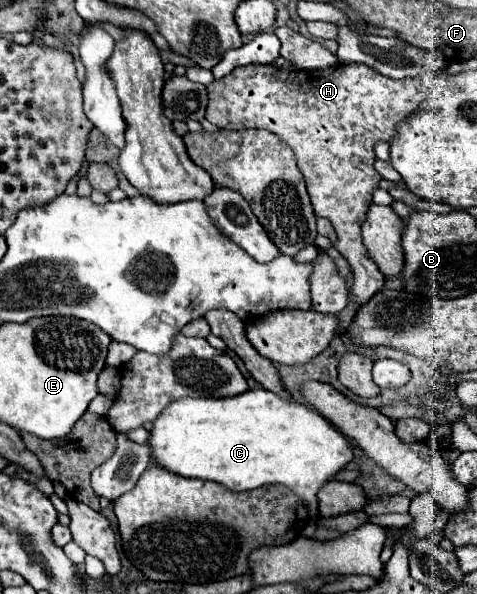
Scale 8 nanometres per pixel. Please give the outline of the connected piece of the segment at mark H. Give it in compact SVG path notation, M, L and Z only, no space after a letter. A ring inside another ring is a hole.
M358 63L334 65L318 71L280 71L270 65L246 65L238 67L228 77L208 85L210 103L206 109L206 119L210 123L222 129L266 129L270 133L276 133L294 151L296 165L306 177L306 187L310 193L314 213L318 217L326 217L332 223L338 235L336 249L352 265L354 283L350 287L350 293L360 305L368 303L384 287L384 275L378 271L376 263L366 257L360 237L360 227L366 219L368 205L372 203L372 193L378 189L378 183L382 179L374 169L376 155L372 151L372 145L376 141L394 139L396 123L410 115L426 97L426 93L418 89L418 79L396 81Z

